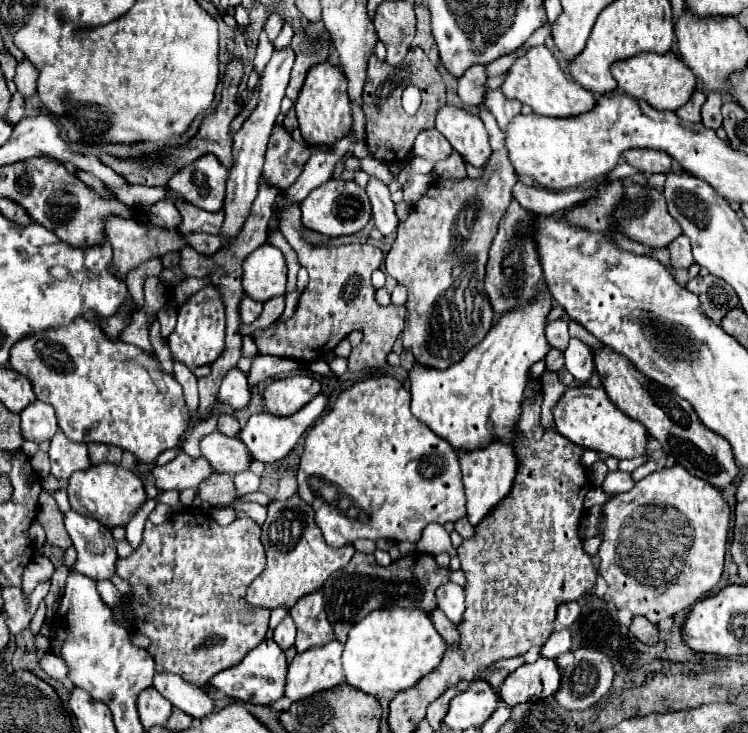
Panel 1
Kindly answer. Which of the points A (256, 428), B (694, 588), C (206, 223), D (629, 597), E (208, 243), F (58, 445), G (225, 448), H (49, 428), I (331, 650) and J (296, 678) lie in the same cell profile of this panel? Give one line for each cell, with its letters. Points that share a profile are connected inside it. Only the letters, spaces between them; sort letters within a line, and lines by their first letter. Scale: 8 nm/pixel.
A
B D
C
E
F
G
H
I J

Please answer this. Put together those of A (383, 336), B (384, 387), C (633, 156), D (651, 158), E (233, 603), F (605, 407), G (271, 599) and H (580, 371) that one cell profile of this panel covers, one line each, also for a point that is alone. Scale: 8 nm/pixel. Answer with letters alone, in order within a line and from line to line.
A
B
C D
E
F
G
H

